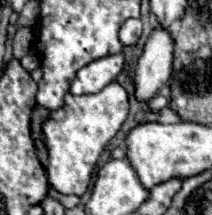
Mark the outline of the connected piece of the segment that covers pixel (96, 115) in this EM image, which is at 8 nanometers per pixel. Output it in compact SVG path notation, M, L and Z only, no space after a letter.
M112 82L98 94L74 96L66 94L64 108L50 112L50 118L44 122L44 140L48 144L48 180L50 186L60 194L76 194L82 196L88 186L92 172L108 146L108 142L116 136L122 122L128 116L128 94L118 84Z

